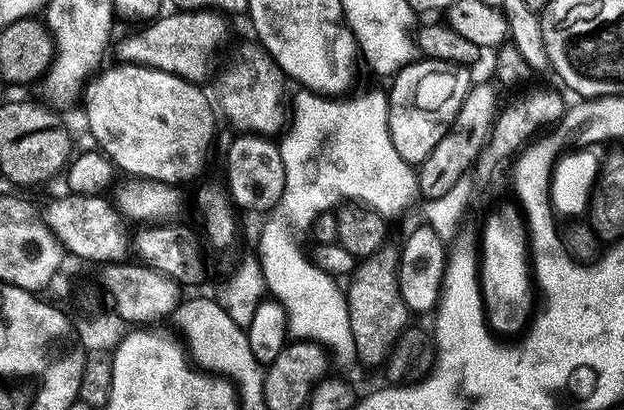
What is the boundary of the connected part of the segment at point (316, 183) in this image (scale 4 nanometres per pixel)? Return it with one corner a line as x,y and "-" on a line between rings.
298,91
295,97
293,94
292,120
278,145
284,159
281,212
294,213
296,220
306,221
313,213
333,210
339,203
357,199
368,203
371,209
378,205
376,212
382,209
380,216
393,219
416,197
415,170
392,147
387,94
362,93
358,101
345,105
342,99
324,99
321,93

